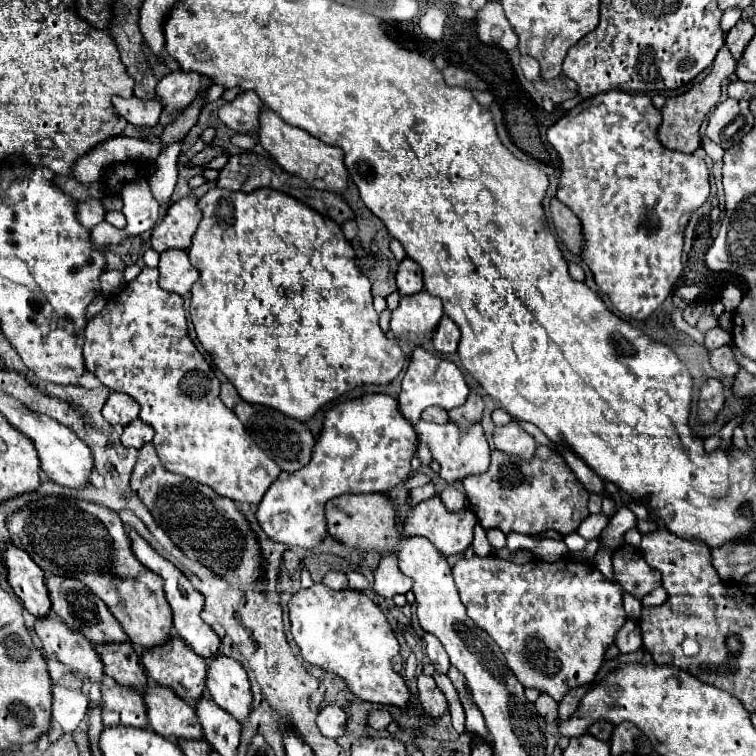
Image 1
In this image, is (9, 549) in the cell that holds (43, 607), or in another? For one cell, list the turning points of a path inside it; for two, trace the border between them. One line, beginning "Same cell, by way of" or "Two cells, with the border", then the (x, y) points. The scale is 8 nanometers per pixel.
Same cell, by way of (35, 596)

